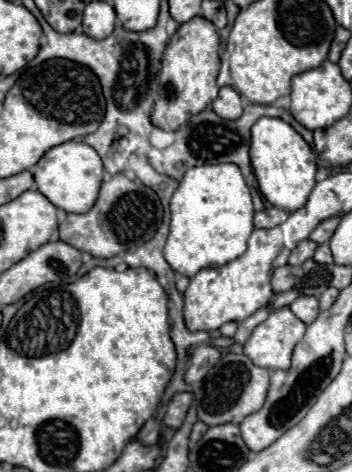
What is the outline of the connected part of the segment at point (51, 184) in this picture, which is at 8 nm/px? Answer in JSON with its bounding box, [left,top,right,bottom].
[30,139,104,213]

